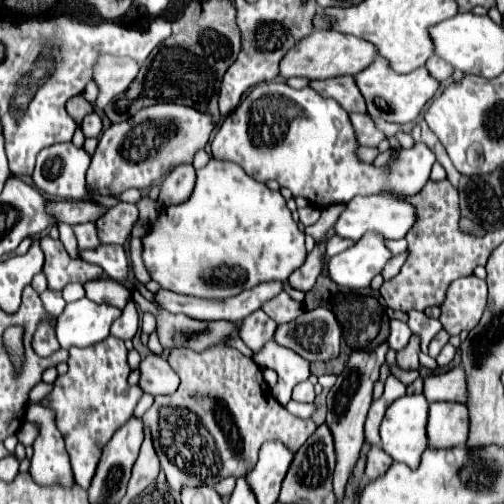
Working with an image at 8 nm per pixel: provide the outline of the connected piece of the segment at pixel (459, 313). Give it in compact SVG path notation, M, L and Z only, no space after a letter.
M463 277L459 281L453 281L447 289L447 297L441 305L441 317L443 329L449 335L459 335L461 331L471 331L487 303L487 285L485 281L477 277Z

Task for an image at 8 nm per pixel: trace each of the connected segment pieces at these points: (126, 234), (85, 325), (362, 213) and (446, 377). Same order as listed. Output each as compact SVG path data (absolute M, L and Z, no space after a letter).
M119 203L97 219L99 237L103 243L125 245L131 237L131 229L139 219L139 209L133 203Z
M83 297L79 301L67 303L65 311L57 317L55 331L59 345L69 347L89 347L103 341L109 335L113 319L117 319L121 309L107 303L93 303Z
M367 195L367 197L353 197L347 203L347 209L341 213L339 221L335 223L335 233L341 237L349 237L357 241L363 237L365 231L379 231L385 235L385 239L403 239L407 231L417 221L417 209L399 197L391 195Z
M455 367L443 375L425 377L425 391L423 393L429 401L467 403L465 371L461 367Z

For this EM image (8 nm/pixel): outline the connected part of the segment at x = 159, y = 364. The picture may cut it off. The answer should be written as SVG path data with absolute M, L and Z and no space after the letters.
M149 353L141 361L139 369L141 369L139 387L143 389L143 393L165 395L165 393L173 393L179 387L179 375L171 369L167 359L161 355Z

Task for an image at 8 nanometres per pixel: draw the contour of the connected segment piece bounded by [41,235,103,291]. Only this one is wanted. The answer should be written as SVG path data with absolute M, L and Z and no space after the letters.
M49 235L41 237L41 249L45 253L43 273L51 289L61 291L67 283L85 283L103 277L101 267L69 257L59 239L54 240Z

